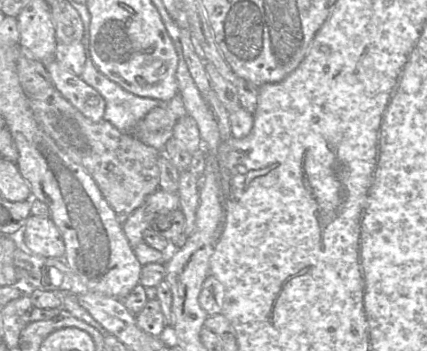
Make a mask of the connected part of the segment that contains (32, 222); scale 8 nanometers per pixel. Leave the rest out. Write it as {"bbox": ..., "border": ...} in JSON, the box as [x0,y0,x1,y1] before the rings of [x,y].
{"bbox":[17,216,65,258],"border":[[[29,216],[17,239],[32,254],[57,258],[65,253],[63,237],[50,217]]]}

